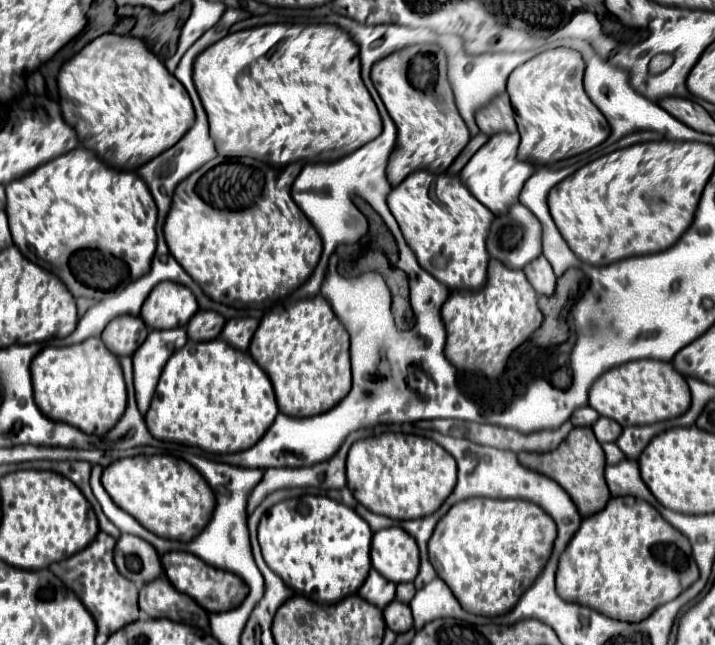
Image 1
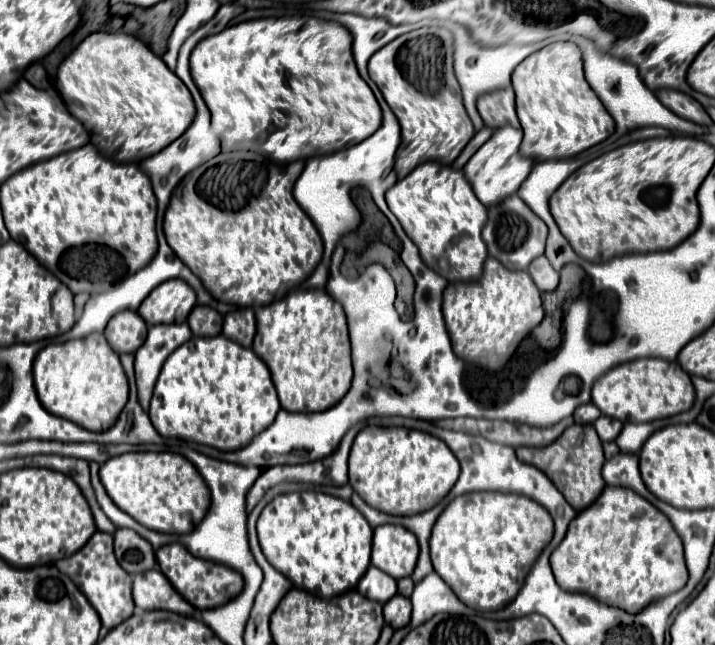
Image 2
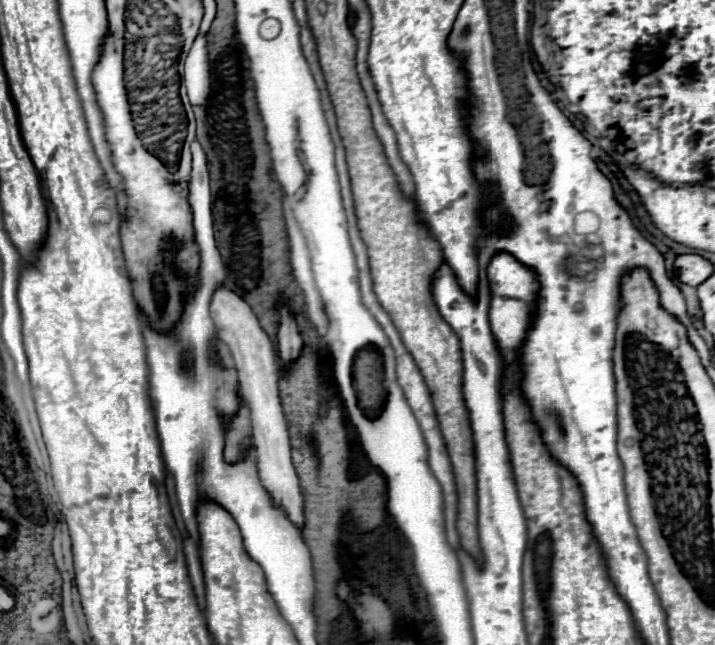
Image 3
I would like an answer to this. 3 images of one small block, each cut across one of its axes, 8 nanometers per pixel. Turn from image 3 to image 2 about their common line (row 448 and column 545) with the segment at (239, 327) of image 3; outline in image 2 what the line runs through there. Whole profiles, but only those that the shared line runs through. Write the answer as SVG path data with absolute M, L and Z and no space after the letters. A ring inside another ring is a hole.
M546 256L536 258L536 260L530 264L528 274L532 276L534 284L536 284L542 292L554 290L554 288L558 286L558 272L552 268L552 264L548 262Z

